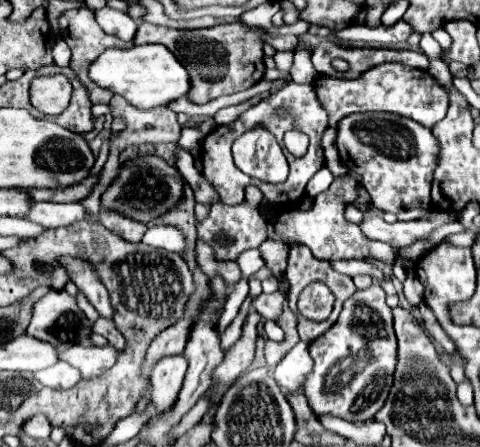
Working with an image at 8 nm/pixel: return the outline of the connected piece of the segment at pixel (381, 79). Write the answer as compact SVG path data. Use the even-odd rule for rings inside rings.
M378 64L368 72L362 72L358 78L318 76L316 80L322 80L314 82L314 90L318 102L330 116L332 128L336 128L342 118L358 112L394 112L432 128L446 116L448 110L446 90L426 70L408 68L406 64Z

